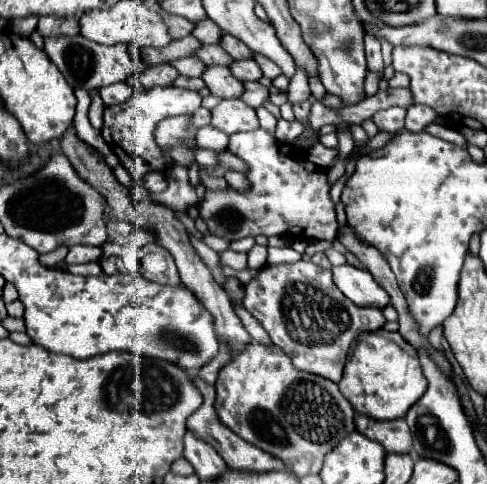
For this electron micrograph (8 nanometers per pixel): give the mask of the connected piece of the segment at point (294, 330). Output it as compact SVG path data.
M299 260L293 264L265 266L249 284L245 284L243 306L263 324L271 342L291 358L295 368L311 374L319 374L331 382L339 382L347 360L349 348L343 346L341 338L357 338L357 334L363 334L365 330L367 332L381 330L387 322L379 308L361 308L361 306L355 306L351 300L347 300L343 292L339 292L337 286L331 282L329 270L323 270L321 266L305 260Z

